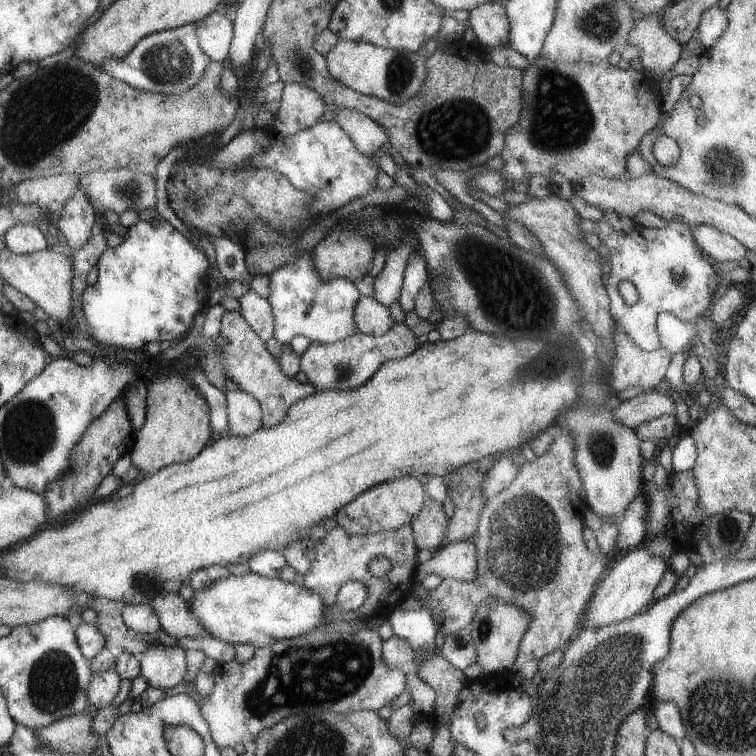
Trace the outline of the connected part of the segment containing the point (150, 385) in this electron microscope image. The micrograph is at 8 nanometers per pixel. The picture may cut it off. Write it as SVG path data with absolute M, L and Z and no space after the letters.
M175 372L163 374L157 378L154 377L153 380L149 379L144 386L146 388L144 420L141 427L135 431L134 442L128 452L131 464L137 468L139 476L143 477L151 476L168 464L187 462L195 458L205 448L205 444L211 437L207 404L183 374L175 374Z

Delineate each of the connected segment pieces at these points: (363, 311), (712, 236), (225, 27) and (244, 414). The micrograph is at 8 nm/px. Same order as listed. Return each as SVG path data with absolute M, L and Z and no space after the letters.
M361 295L353 306L353 326L356 332L381 336L393 326L393 323L387 307L375 302L369 296Z
M706 224L693 225L690 234L695 246L701 250L703 256L713 259L715 265L722 262L741 260L745 255L745 248L735 238Z
M221 7L195 23L195 36L201 52L210 61L227 59L232 39L232 20Z
M239 389L225 391L227 430L243 438L261 428L261 412L257 400Z

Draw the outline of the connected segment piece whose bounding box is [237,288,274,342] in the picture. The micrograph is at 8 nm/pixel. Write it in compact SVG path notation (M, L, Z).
M250 288L239 302L239 314L249 325L253 332L257 333L257 338L265 342L273 336L273 318L271 316L271 306L266 298L257 295Z

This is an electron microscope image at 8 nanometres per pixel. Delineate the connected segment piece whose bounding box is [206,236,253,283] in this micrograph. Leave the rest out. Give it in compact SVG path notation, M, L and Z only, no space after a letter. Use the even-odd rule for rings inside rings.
M224 236L206 237L212 244L215 252L216 274L227 281L238 280L248 283L253 277L244 262L245 249L231 239Z

